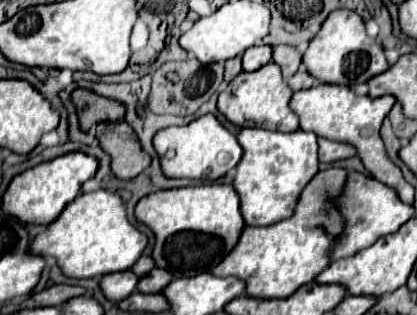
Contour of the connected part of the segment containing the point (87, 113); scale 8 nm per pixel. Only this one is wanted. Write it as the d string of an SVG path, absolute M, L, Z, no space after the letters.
M77 88L71 92L71 102L77 108L79 114L79 128L83 132L89 132L91 126L99 122L117 122L123 118L125 108L113 100L105 100L103 96L97 96L95 92Z

